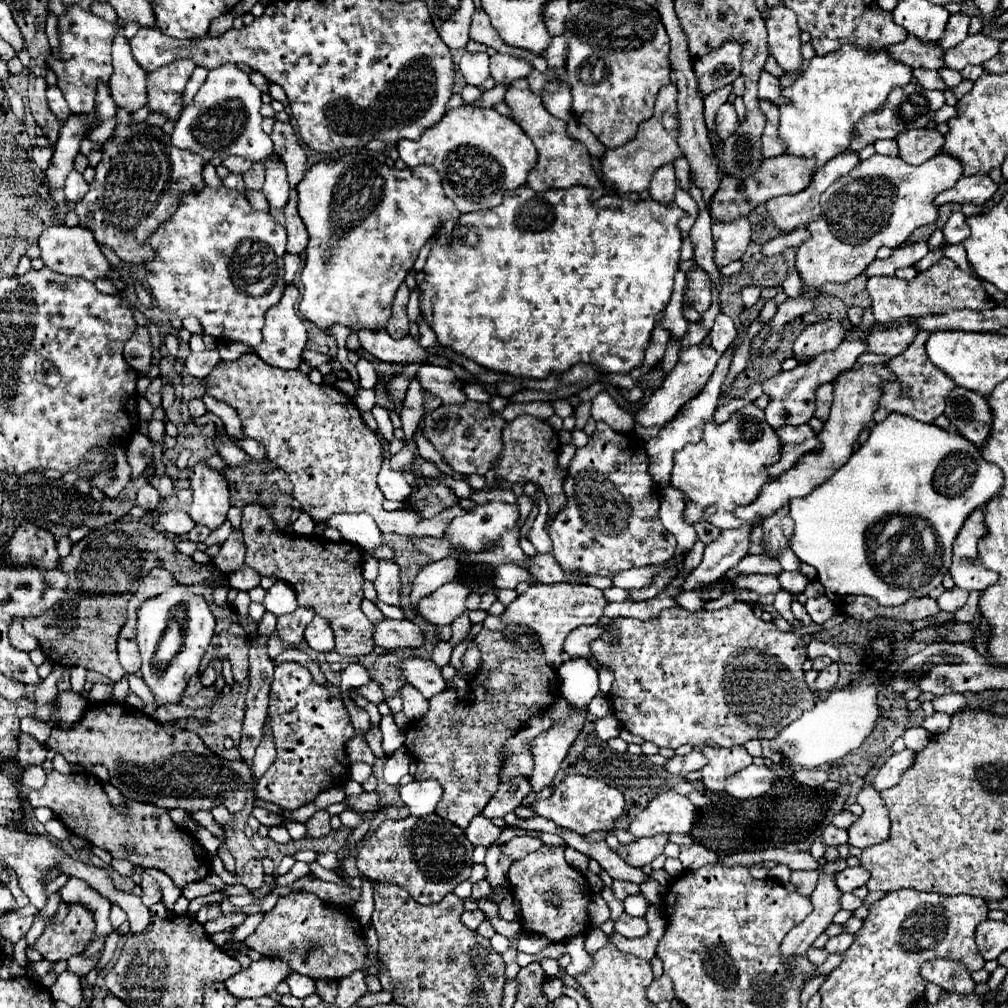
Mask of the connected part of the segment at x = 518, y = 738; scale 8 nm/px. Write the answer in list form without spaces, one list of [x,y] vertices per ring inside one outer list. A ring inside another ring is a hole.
[[[541,714],[541,716],[535,716],[531,718],[513,738],[507,740],[505,744],[505,750],[507,750],[507,760],[503,764],[503,770],[501,770],[501,782],[503,780],[511,780],[511,778],[529,778],[531,776],[531,770],[533,770],[533,756],[531,756],[531,746],[529,742],[547,732],[547,728],[551,726],[553,722]]]

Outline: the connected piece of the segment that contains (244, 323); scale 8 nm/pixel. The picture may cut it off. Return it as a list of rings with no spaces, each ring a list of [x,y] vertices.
[[[209,186],[199,194],[189,194],[181,200],[175,216],[163,222],[147,240],[155,248],[155,258],[145,262],[147,282],[159,308],[167,316],[193,316],[201,322],[203,334],[217,340],[235,340],[251,348],[261,344],[261,328],[265,312],[277,304],[285,290],[283,280],[283,254],[287,244],[287,232],[275,222],[271,212],[257,212],[249,206],[247,198],[239,190],[225,186],[213,190]]]

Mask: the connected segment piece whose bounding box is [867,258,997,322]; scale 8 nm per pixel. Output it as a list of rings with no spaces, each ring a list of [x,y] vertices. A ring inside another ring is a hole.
[[[941,258],[935,266],[931,266],[925,272],[919,272],[913,280],[899,280],[895,276],[873,276],[867,282],[867,292],[873,300],[871,308],[877,322],[889,322],[897,318],[917,318],[927,314],[943,314],[961,308],[989,310],[997,306],[997,302],[983,290],[981,282],[965,274],[949,258]]]

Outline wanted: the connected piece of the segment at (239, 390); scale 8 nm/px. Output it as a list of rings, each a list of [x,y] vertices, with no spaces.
[[[249,352],[233,362],[221,360],[203,380],[203,388],[209,396],[237,410],[245,436],[261,442],[267,458],[287,472],[293,484],[293,498],[315,522],[323,522],[335,512],[367,512],[381,532],[441,538],[447,522],[463,514],[463,508],[457,504],[445,508],[435,518],[423,518],[412,509],[383,510],[383,492],[377,486],[383,458],[379,440],[363,424],[351,398],[335,386],[313,384],[309,374],[299,368],[271,368],[255,352]]]

